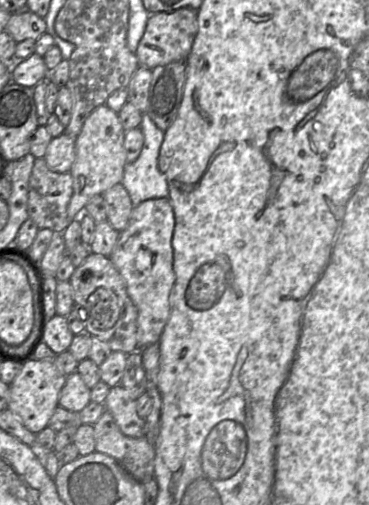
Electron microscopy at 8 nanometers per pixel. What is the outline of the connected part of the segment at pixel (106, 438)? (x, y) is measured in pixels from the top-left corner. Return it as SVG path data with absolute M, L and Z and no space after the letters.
M105 410L93 424L95 450L115 459L134 479L146 482L154 478L155 447L143 437L129 437Z

